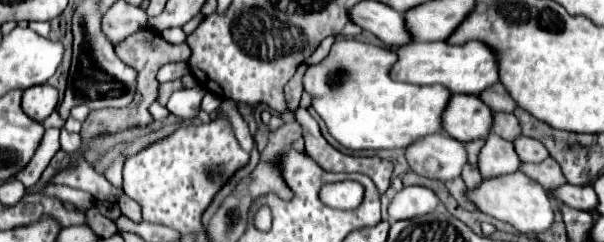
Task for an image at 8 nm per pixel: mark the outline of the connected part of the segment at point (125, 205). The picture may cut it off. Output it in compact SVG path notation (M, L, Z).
M122 194L120 200L118 200L118 204L120 204L120 210L122 210L124 216L128 216L134 222L142 221L142 211L138 202L134 202L132 198L126 198L126 194Z

